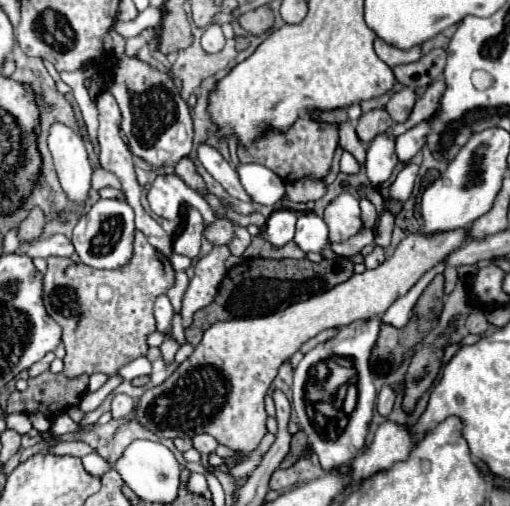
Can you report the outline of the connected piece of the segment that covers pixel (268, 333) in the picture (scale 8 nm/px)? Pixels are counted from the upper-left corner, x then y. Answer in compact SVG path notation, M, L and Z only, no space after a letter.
M467 230L433 236L411 234L399 242L393 256L383 264L355 274L323 294L291 304L269 316L215 322L203 334L203 340L193 354L163 384L143 392L131 418L159 438L193 438L195 434L205 432L235 452L253 452L267 434L265 422L269 416L265 412L265 396L279 366L289 360L303 342L319 332L383 314L393 300L407 294L427 270L457 250L465 238Z

